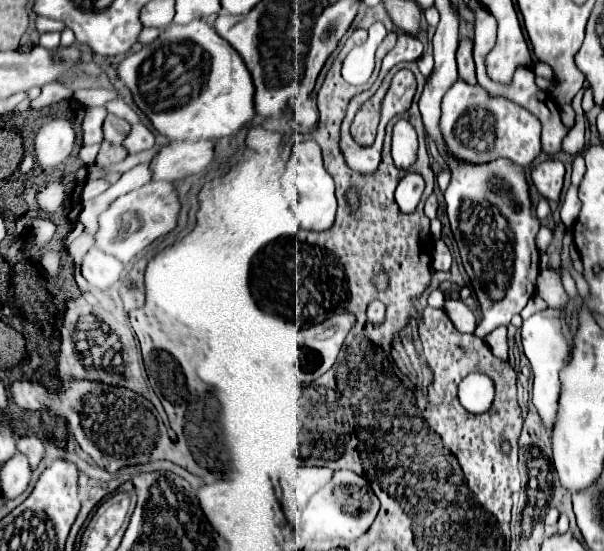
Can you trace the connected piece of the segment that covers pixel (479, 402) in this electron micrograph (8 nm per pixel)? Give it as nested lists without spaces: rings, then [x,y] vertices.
[[[471,373],[459,383],[458,399],[468,411],[484,413],[492,405],[494,383],[486,375]]]

